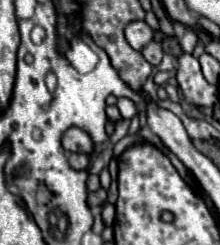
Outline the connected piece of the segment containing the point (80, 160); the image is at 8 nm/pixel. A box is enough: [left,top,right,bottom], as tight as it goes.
[68,153,90,171]

